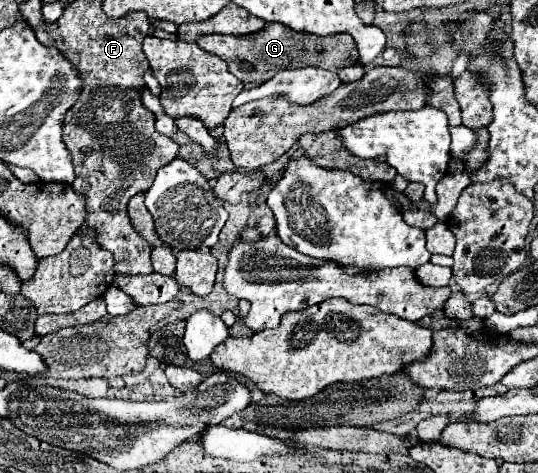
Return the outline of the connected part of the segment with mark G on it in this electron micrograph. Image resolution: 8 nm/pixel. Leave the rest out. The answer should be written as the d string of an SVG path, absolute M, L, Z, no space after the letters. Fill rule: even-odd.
M266 23L262 31L246 35L246 37L226 37L226 35L204 35L196 41L204 51L214 53L218 57L222 57L228 67L230 73L236 75L244 87L256 87L260 83L264 83L264 79L270 79L276 71L280 69L298 69L298 67L306 67L306 65L314 65L314 67L322 67L328 71L338 71L342 67L354 65L358 63L358 49L356 49L356 41L344 33L344 35L328 35L328 37L318 37L312 33L296 33L290 27L284 27L280 23ZM246 61L250 63L254 69L248 73L244 69L240 69L240 63Z

